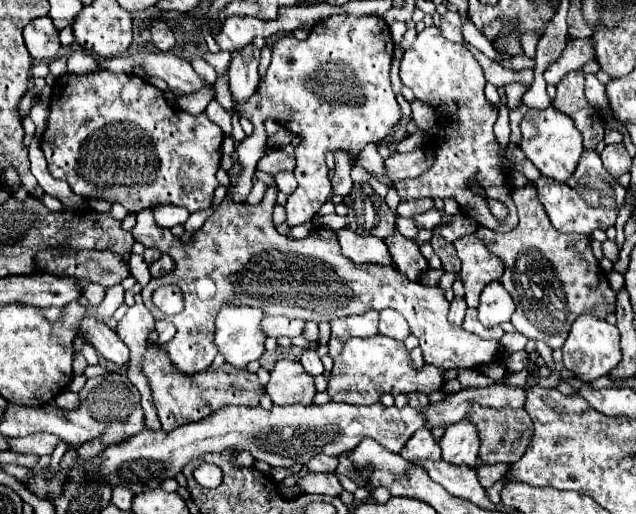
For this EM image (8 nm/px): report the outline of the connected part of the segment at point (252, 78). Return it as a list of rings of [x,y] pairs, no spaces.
[[[239,52],[231,54],[231,68],[229,68],[229,88],[233,94],[233,112],[237,112],[237,104],[245,102],[247,98],[253,96],[253,92],[259,86],[259,74],[257,74],[257,60],[251,60],[249,64],[245,64],[239,56]]]

